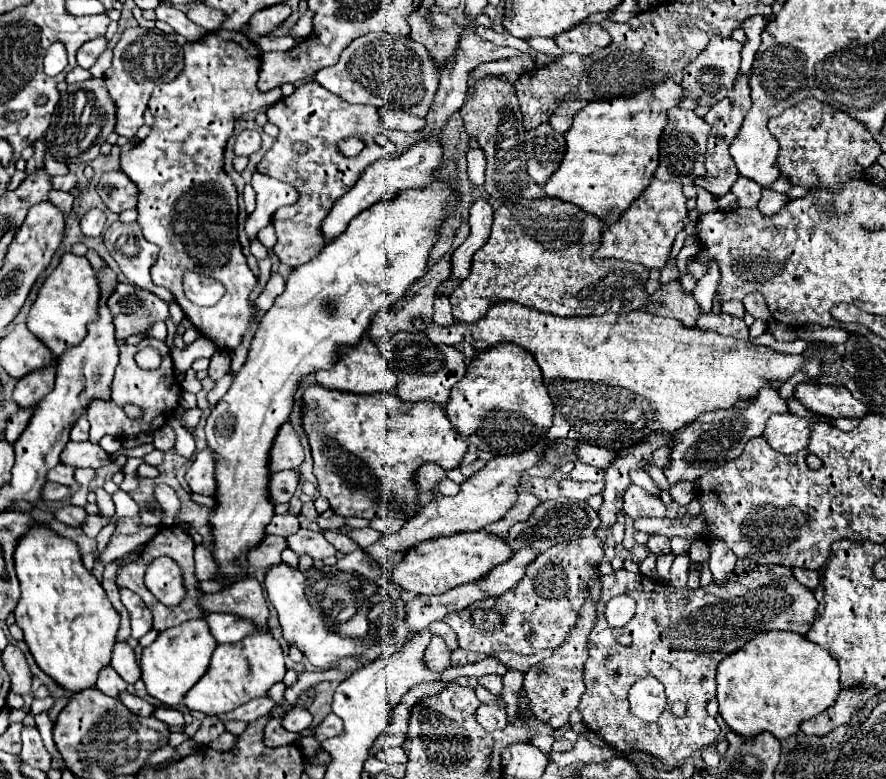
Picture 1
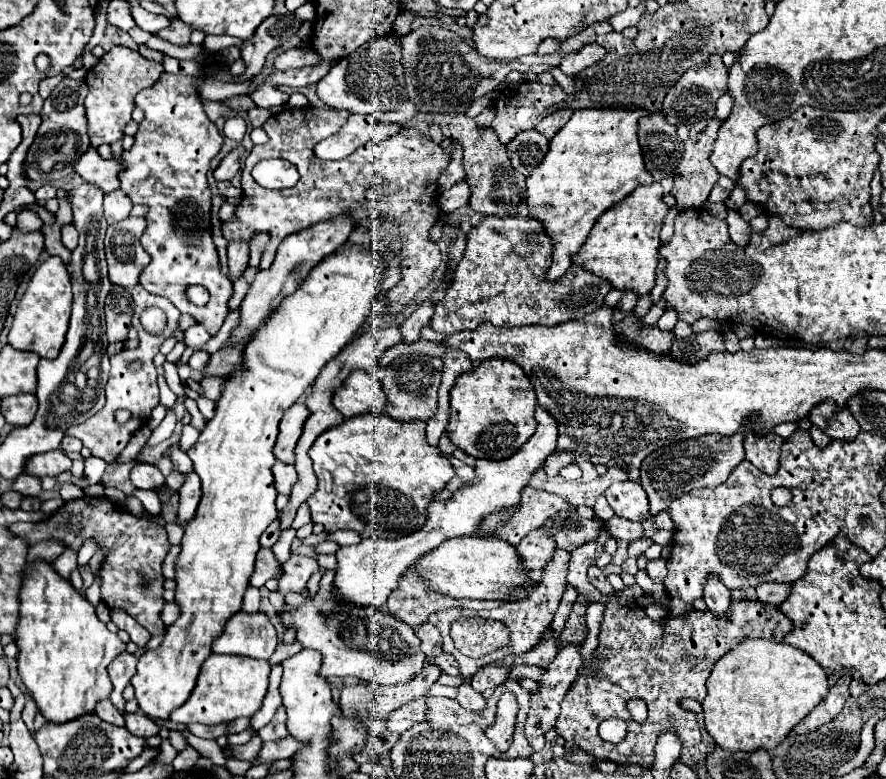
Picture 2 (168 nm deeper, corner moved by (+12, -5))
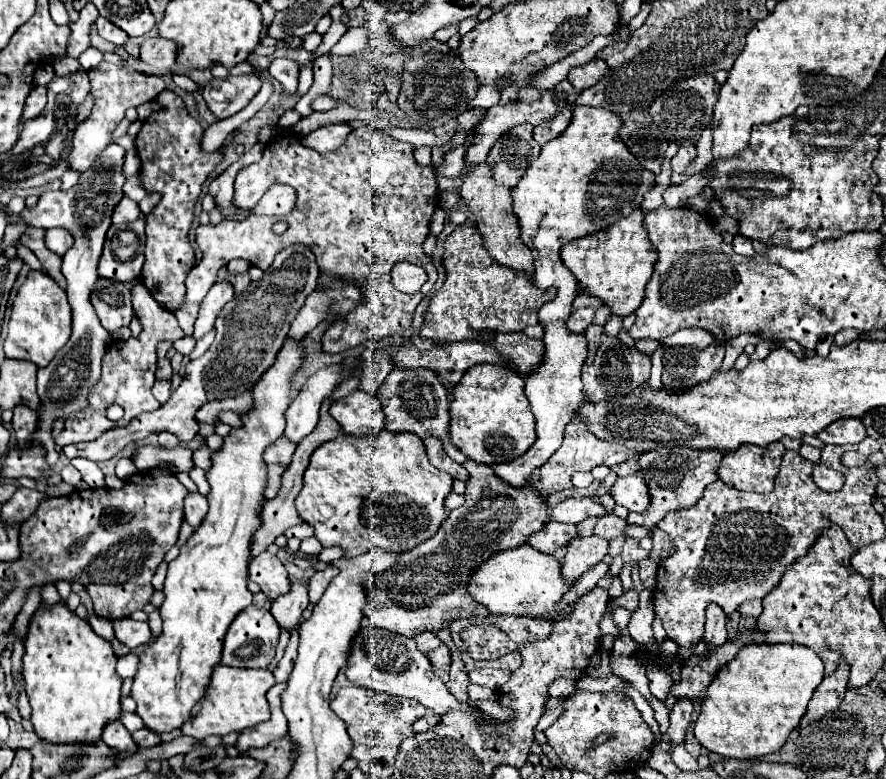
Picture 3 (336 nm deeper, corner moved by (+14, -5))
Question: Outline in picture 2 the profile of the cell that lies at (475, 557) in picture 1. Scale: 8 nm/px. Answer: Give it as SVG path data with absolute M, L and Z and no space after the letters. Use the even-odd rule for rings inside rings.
M469 535L443 541L443 545L419 557L413 569L429 589L459 599L505 599L513 587L523 583L527 589L535 587L535 581L527 579L525 569L521 569L515 547L497 537Z

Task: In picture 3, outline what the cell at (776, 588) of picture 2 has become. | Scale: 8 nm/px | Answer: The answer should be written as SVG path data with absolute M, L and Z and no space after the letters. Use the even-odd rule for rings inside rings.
M759 599L747 601L747 603L739 605L737 611L741 613L741 617L759 617L761 615L761 601Z

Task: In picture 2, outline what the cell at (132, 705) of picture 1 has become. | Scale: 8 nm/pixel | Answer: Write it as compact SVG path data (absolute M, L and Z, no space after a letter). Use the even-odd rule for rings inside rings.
M123 713L125 719L125 727L137 735L137 737L151 737L159 733L159 727L155 721L151 721L147 715L139 715L139 713Z

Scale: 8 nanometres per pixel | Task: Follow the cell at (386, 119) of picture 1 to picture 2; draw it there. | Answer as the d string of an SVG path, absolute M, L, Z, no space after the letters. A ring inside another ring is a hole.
M351 115L349 121L339 129L339 133L315 145L315 155L329 161L345 159L367 141L383 141L385 137L399 133L399 129L403 129L399 123L377 121L371 115Z

